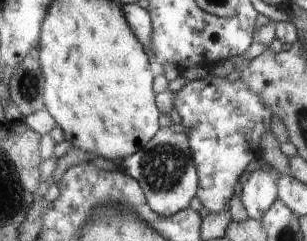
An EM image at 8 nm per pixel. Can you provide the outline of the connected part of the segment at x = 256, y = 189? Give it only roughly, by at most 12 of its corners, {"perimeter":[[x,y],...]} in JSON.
{"perimeter":[[266,163],[250,172],[241,204],[261,220],[279,196],[279,172]]}

